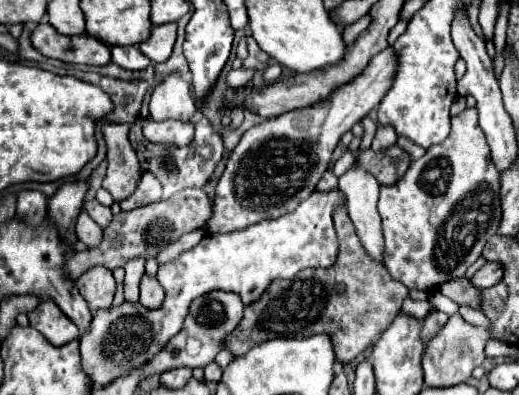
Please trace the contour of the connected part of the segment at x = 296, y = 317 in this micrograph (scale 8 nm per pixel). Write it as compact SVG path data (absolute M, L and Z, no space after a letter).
M346 207L334 213L334 227L340 241L340 257L328 269L302 269L294 279L276 279L258 301L246 305L238 327L226 335L224 349L242 357L254 345L276 337L308 337L328 333L332 337L338 363L350 363L366 351L398 315L408 295L406 285L394 281L386 267L374 263L362 249Z

